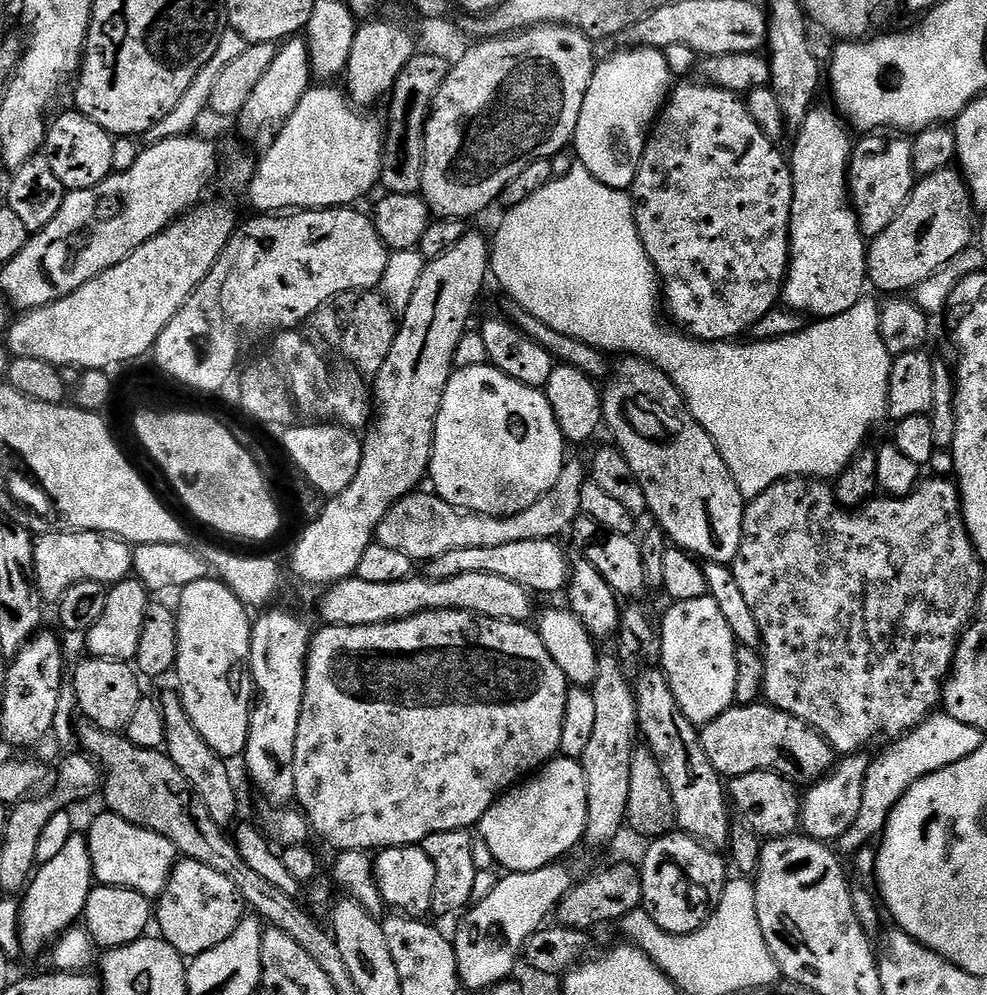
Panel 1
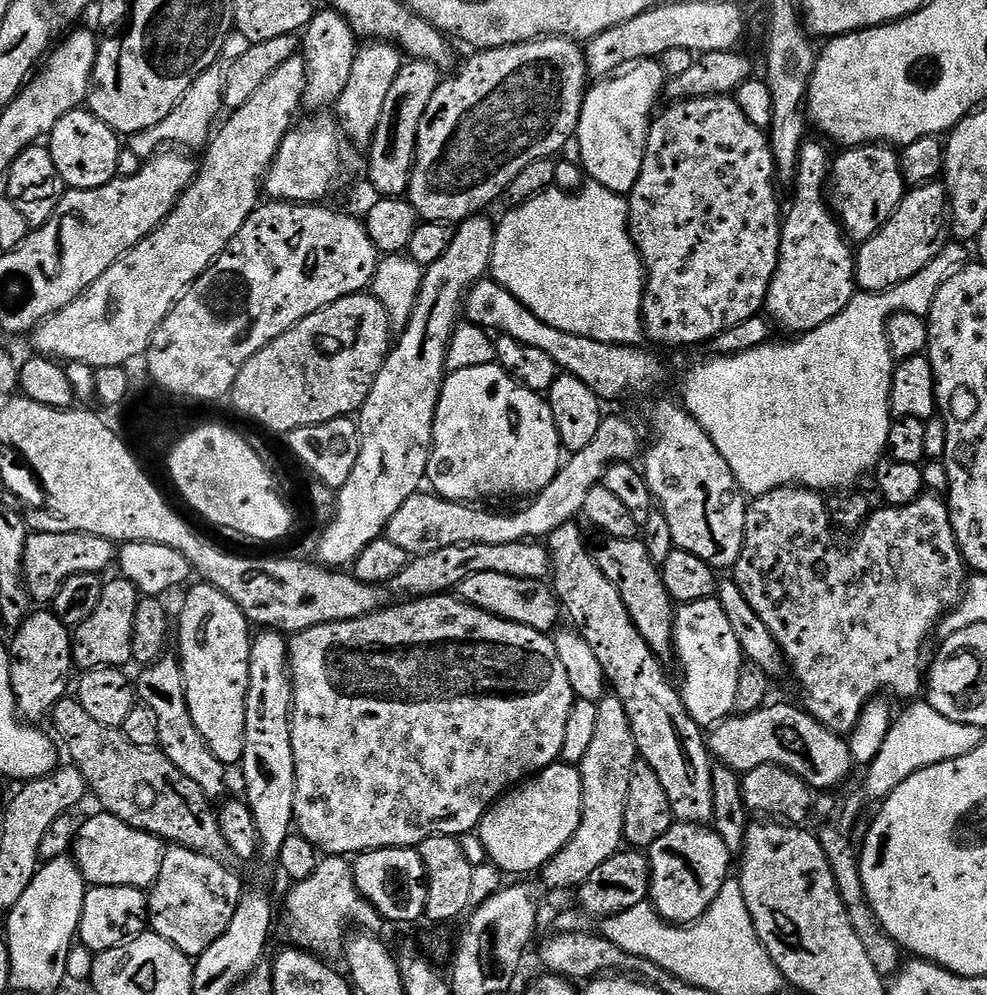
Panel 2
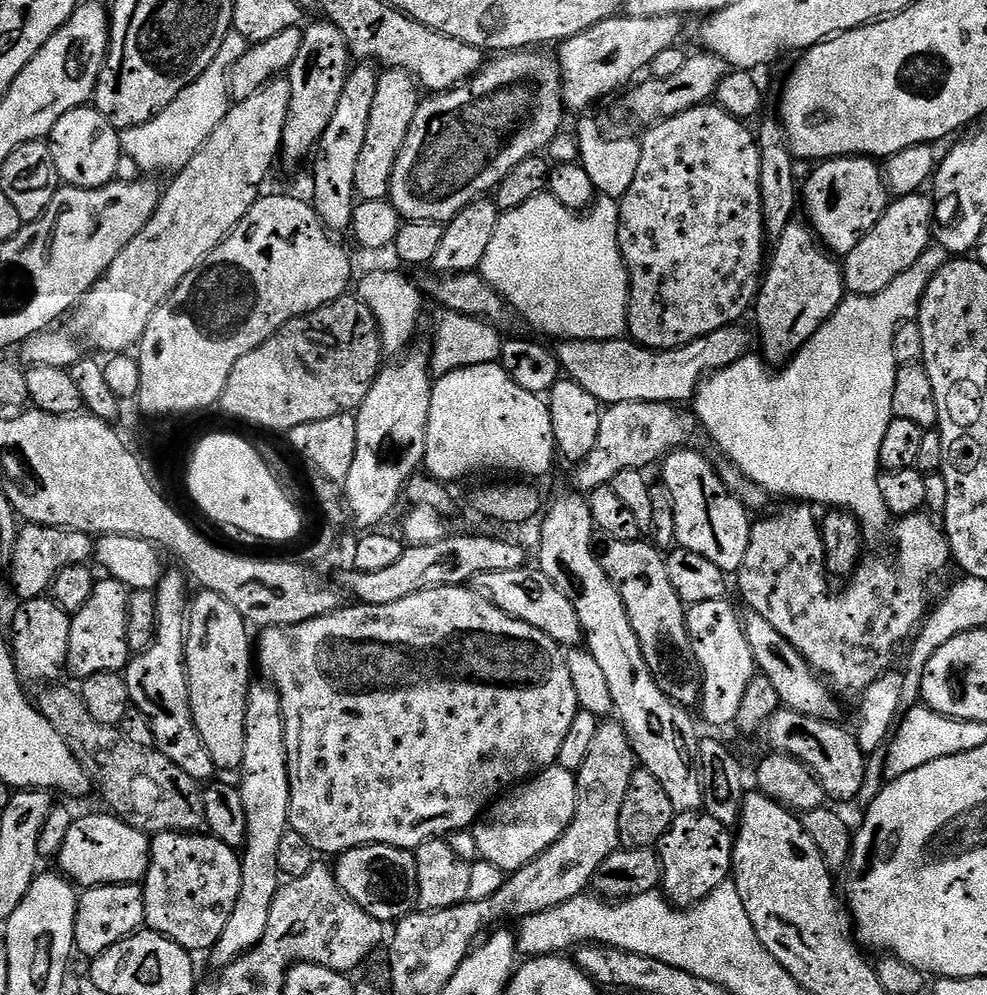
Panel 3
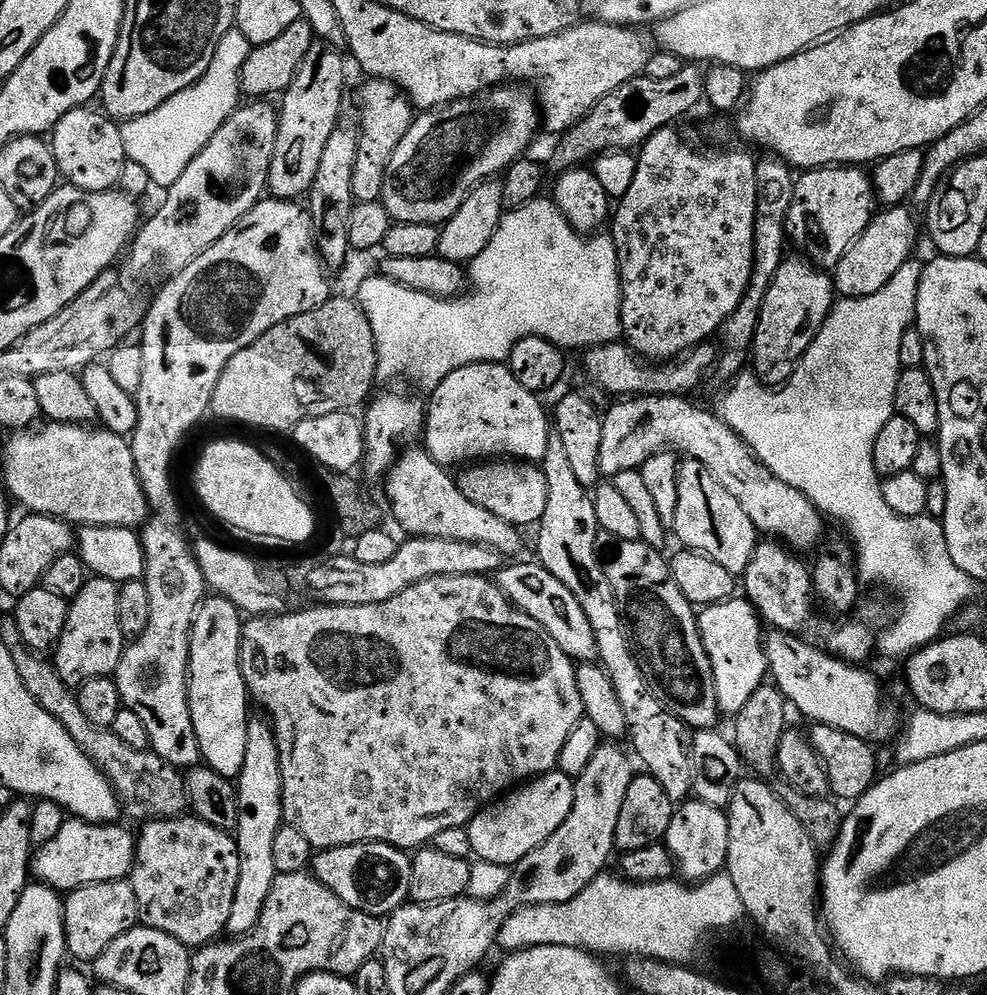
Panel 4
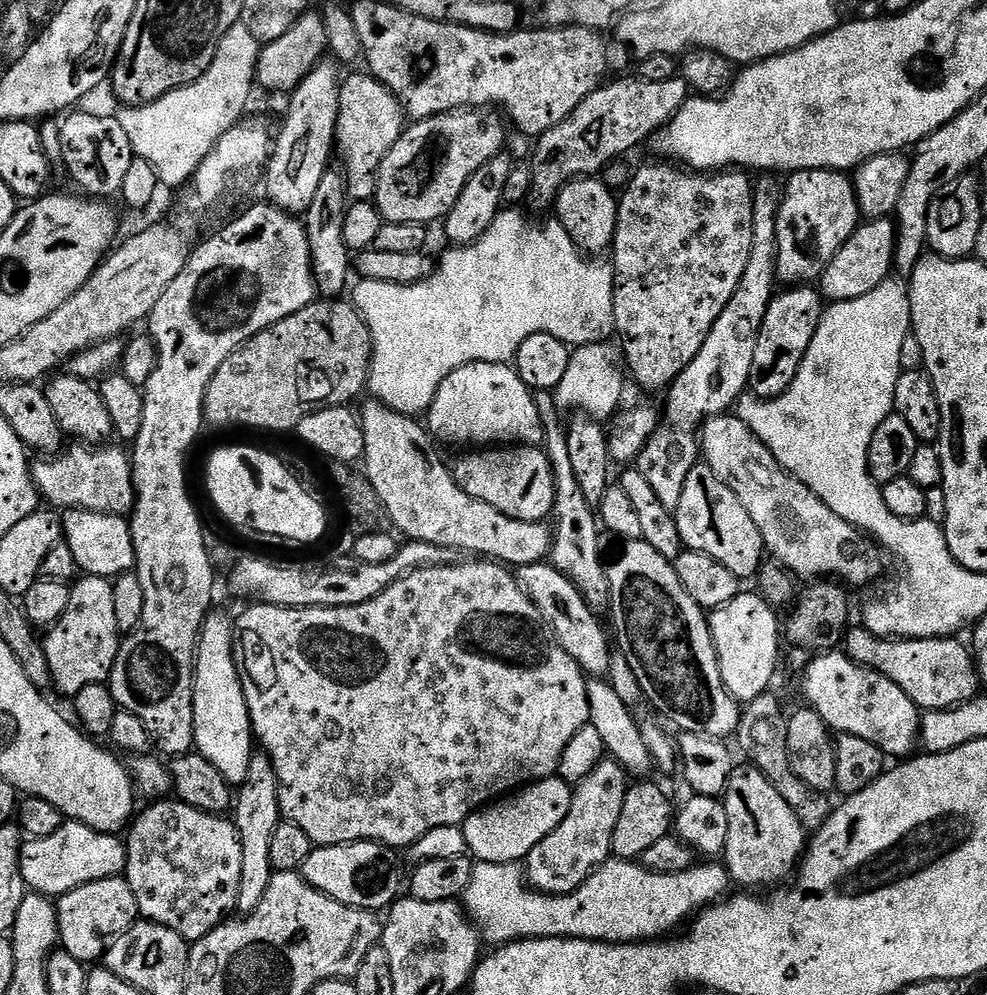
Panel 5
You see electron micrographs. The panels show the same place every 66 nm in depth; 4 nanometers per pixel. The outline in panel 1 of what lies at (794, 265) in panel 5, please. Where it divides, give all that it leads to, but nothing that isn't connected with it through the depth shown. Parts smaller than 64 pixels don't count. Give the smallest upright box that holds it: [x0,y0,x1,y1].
[848,134,918,238]

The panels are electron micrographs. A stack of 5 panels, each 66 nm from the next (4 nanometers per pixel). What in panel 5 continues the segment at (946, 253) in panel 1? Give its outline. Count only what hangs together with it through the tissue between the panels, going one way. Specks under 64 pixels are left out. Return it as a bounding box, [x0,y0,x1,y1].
[818,219,896,302]

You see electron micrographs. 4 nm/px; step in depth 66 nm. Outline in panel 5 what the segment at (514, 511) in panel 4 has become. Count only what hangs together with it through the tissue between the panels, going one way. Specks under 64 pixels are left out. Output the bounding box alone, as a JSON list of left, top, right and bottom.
[451,446,554,521]

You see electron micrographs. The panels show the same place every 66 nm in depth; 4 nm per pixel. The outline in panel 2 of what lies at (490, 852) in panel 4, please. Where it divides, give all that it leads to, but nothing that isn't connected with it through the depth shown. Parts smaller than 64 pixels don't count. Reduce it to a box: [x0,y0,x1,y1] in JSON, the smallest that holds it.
[478,762,582,873]

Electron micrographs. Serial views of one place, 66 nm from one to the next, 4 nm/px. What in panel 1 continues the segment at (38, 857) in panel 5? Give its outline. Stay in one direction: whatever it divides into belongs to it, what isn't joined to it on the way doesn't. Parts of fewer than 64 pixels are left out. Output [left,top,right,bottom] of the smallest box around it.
[86,810,178,898]

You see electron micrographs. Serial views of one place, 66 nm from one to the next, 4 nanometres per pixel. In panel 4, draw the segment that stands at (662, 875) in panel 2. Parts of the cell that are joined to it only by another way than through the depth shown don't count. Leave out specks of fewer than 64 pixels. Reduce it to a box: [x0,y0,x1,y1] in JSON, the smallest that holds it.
[662,798,730,882]

